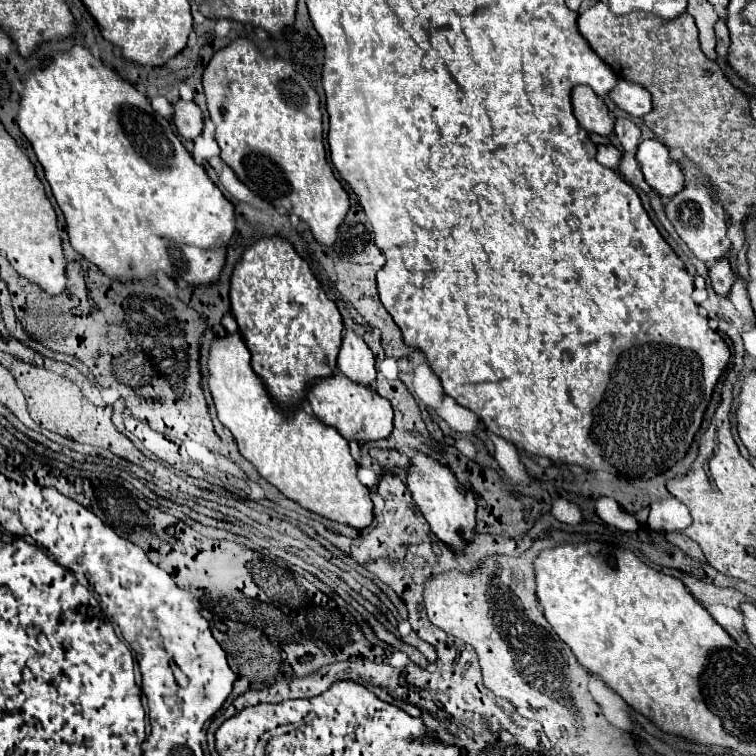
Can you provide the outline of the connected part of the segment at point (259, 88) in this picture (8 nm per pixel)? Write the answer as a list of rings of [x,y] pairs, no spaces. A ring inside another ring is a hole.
[[[235,39],[213,55],[203,71],[203,87],[209,115],[215,123],[215,141],[221,147],[221,159],[235,171],[239,181],[269,205],[277,209],[283,207],[289,215],[297,215],[305,221],[317,243],[333,245],[337,229],[349,211],[349,193],[337,181],[325,159],[317,91],[291,67],[290,61],[265,59],[249,39]]]

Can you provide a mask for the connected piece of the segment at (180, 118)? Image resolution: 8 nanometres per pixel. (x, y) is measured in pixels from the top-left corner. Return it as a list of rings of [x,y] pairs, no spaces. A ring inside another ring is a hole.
[[[177,101],[173,123],[183,139],[193,141],[203,131],[203,113],[193,101]]]

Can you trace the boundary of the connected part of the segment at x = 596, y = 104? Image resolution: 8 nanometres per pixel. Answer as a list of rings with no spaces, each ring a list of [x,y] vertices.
[[[577,85],[571,91],[571,101],[573,101],[573,113],[579,125],[597,135],[611,135],[613,133],[613,119],[609,117],[609,109],[603,103],[601,97],[595,95],[595,91],[587,85]]]

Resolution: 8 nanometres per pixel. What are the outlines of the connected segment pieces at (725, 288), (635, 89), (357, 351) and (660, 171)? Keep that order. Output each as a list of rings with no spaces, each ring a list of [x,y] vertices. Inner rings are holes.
[[[719,259],[719,263],[713,263],[709,267],[709,277],[711,277],[711,283],[713,283],[713,289],[717,295],[729,295],[731,291],[731,285],[735,283],[735,275],[729,267],[729,261],[727,259]]]
[[[619,79],[617,87],[609,93],[609,99],[633,117],[643,117],[651,111],[651,95],[645,87]]]
[[[345,331],[343,345],[341,345],[339,359],[337,359],[337,367],[353,383],[365,385],[365,387],[369,387],[377,377],[373,353],[365,345],[365,341],[353,331]]]
[[[657,139],[643,141],[637,149],[637,159],[641,163],[645,181],[659,195],[671,199],[685,187],[683,171],[669,157],[669,149],[661,141],[657,141]]]

